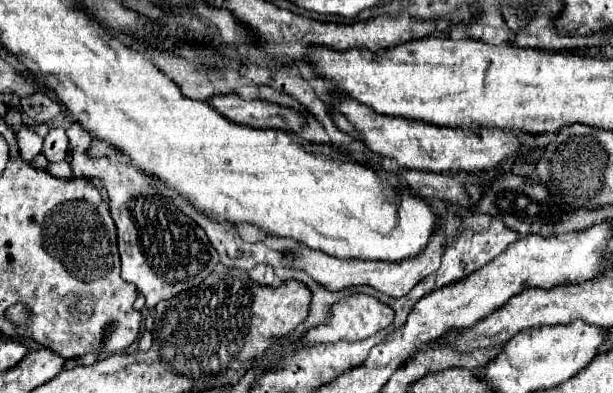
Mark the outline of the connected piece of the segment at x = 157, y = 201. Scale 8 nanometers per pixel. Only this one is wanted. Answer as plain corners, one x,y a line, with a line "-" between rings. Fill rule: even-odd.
77,123
67,129
67,137
75,177
99,179
107,189
111,217
117,227
123,279
133,283
137,293
145,297
145,309
153,309
159,301
191,289
213,271
213,267
219,263
219,253
209,243
205,231
199,229
199,225
175,203
171,203
167,195
153,187
153,177
141,173
141,169
131,167
129,163
111,163
109,159
93,161
87,157
87,149
91,147
93,139

